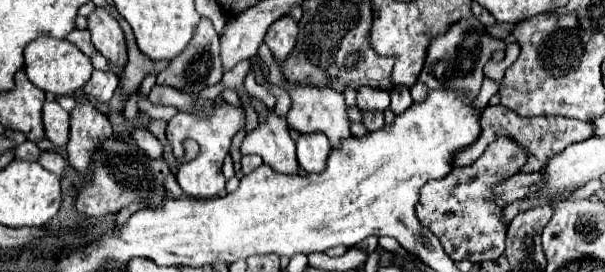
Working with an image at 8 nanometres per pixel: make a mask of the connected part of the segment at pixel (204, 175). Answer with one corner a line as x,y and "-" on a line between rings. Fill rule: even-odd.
215,100
213,102
213,114
211,116
193,116
179,112
173,116
167,124
167,140
195,140
199,144
199,154
189,160
179,164
177,172
177,182
183,188
183,192
191,198
215,198
219,190
225,188
225,176
221,174
221,166
225,156
229,154
229,146
233,136
243,130
245,126
245,108
243,106
233,106
225,100

